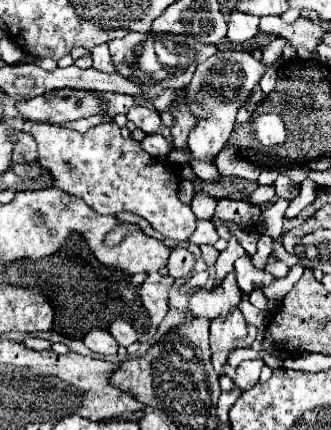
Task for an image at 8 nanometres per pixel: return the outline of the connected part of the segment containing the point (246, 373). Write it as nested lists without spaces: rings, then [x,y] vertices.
[[[262,359],[245,360],[237,368],[232,368],[229,364],[226,364],[224,371],[235,385],[245,391],[251,389],[258,382],[260,371],[264,365]]]

